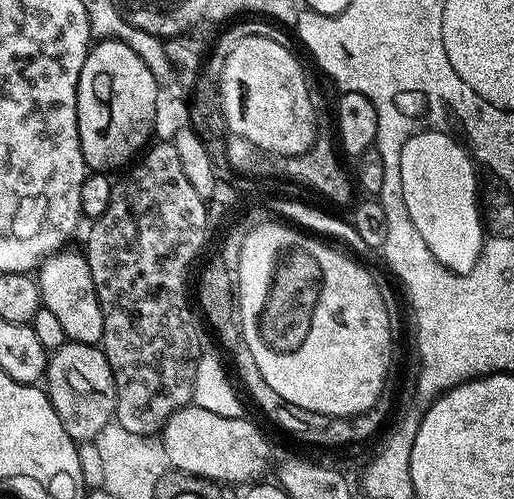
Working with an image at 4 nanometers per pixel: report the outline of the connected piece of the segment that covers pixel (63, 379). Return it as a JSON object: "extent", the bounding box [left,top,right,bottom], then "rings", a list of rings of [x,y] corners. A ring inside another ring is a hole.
{"extent":[43,342,117,442],"rings":[[[66,342],[59,350],[55,350],[45,365],[43,387],[49,393],[49,400],[55,406],[55,414],[59,414],[59,422],[63,422],[63,430],[78,442],[96,441],[100,433],[114,419],[117,411],[117,391],[111,374],[111,366],[104,352],[96,344],[76,344]]]}

